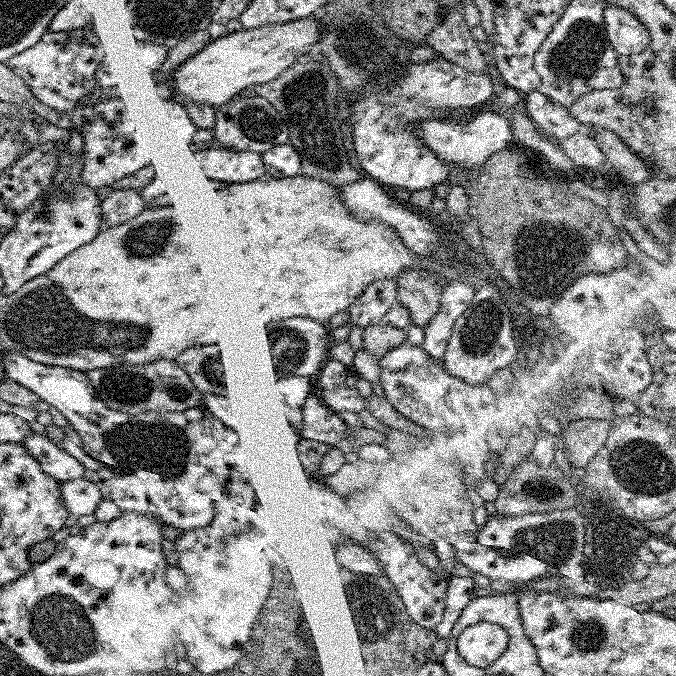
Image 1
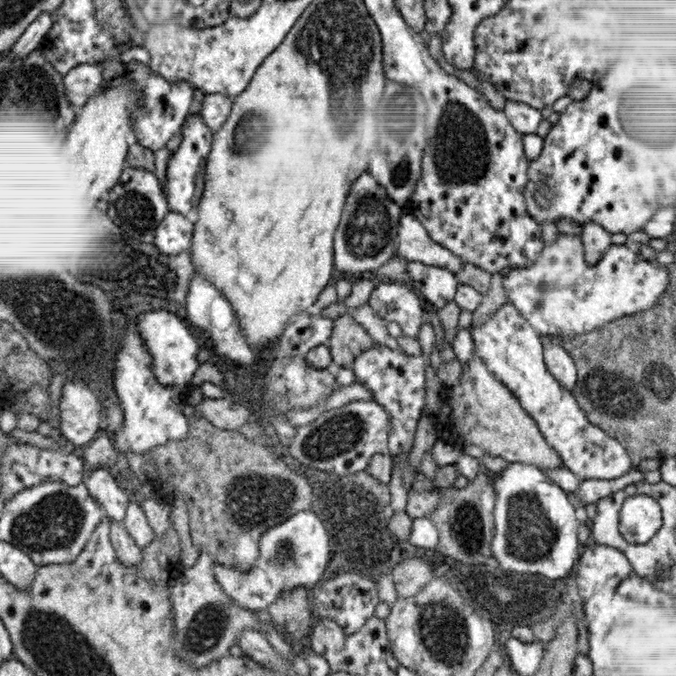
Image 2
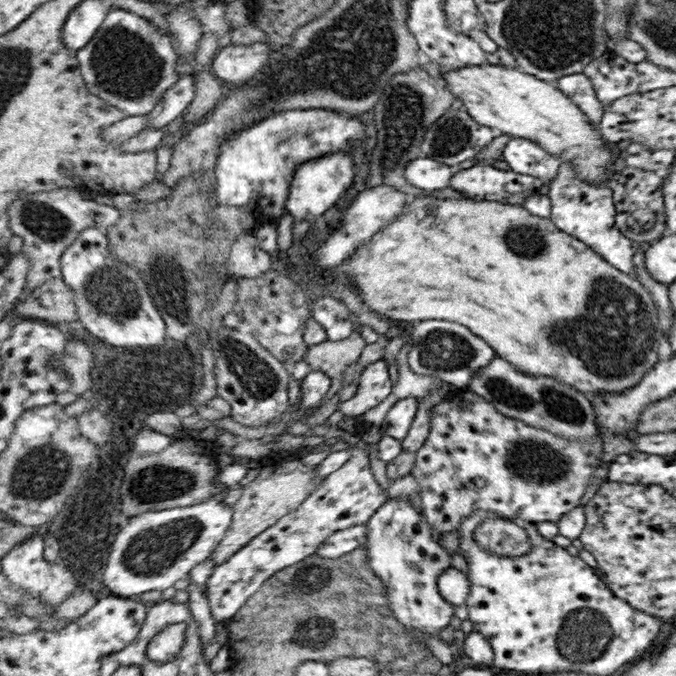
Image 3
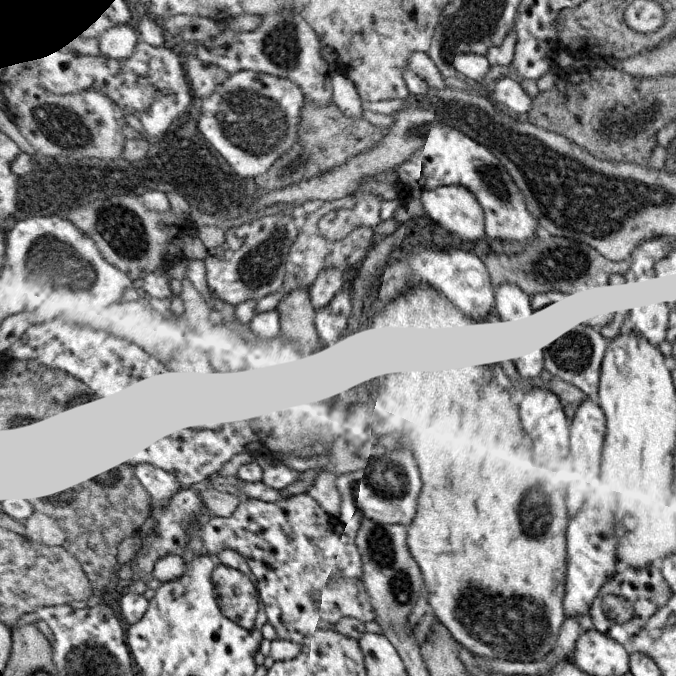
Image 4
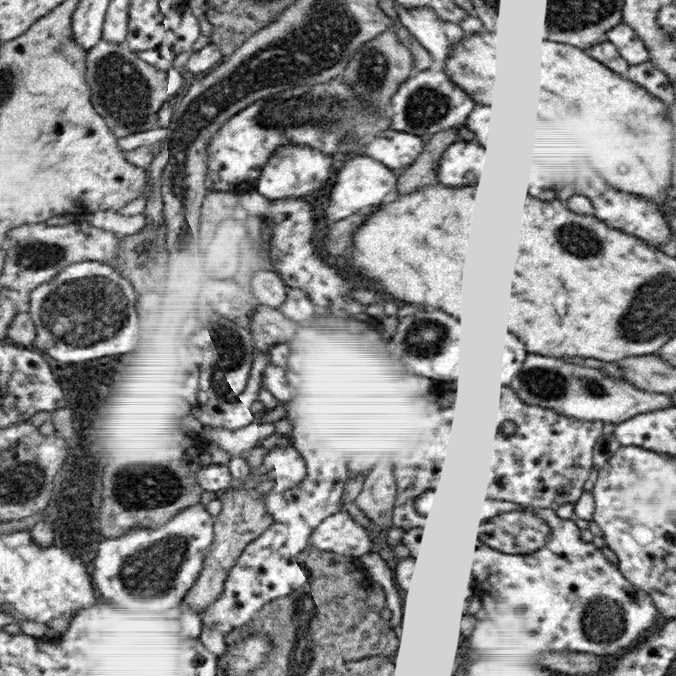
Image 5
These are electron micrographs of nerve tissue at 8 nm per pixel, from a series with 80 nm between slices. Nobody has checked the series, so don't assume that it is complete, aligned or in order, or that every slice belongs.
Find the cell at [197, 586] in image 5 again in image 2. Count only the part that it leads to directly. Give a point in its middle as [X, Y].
[493, 418]

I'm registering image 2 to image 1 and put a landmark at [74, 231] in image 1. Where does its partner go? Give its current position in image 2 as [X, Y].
[239, 69]

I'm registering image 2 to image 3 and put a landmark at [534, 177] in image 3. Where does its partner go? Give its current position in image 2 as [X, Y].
[185, 117]

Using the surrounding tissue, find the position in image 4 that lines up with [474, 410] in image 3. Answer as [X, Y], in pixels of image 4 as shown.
[332, 539]

